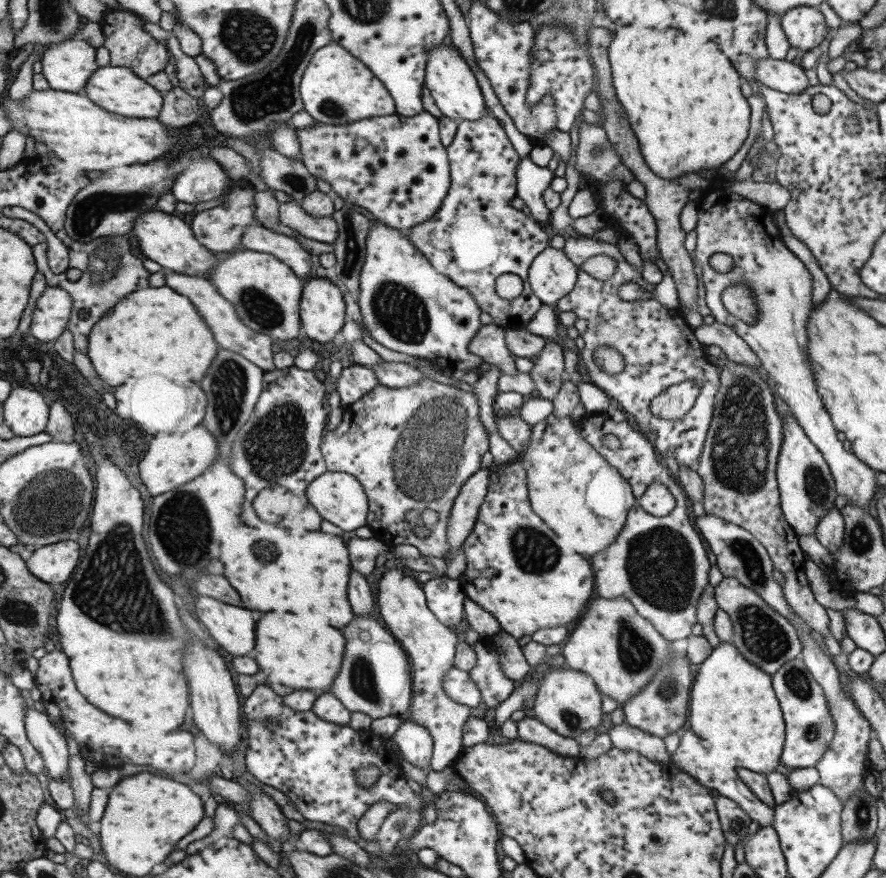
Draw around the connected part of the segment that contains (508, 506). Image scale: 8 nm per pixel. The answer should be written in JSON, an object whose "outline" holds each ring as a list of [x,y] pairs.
{"outline":[[[517,459],[509,464],[491,467],[487,494],[479,506],[476,521],[468,537],[462,542],[465,555],[465,570],[460,578],[462,592],[499,623],[500,630],[513,638],[530,635],[537,629],[564,626],[574,627],[589,599],[595,597],[593,574],[589,559],[579,554],[563,552],[557,548],[557,535],[533,513],[527,495],[527,479],[521,462]]]}

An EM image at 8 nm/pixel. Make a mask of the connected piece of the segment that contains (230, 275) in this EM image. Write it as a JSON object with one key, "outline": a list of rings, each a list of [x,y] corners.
{"outline":[[[229,251],[229,256],[222,254],[220,263],[208,278],[227,300],[236,305],[241,320],[249,328],[279,340],[295,340],[299,336],[303,327],[300,302],[304,281],[285,261],[267,252]]]}

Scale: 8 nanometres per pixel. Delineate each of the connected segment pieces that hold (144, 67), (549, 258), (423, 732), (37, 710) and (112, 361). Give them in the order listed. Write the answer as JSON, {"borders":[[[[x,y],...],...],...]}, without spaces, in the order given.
{"borders":[[[[111,6],[104,11],[102,21],[103,33],[105,33],[104,46],[110,53],[110,64],[132,68],[137,76],[149,78],[158,72],[163,72],[171,60],[171,52],[168,45],[161,44],[157,37],[145,30],[145,19],[136,12],[117,10]]],[[[548,246],[530,262],[526,279],[544,305],[554,305],[573,288],[576,268],[562,249]]],[[[406,718],[399,723],[398,729],[389,737],[396,744],[404,760],[413,766],[429,772],[432,738],[428,730],[413,719]]],[[[39,705],[29,707],[29,716],[24,723],[27,736],[33,746],[45,758],[46,767],[53,778],[69,775],[70,761],[67,736],[61,730],[54,728],[51,718],[45,714]]],[[[166,285],[126,296],[117,304],[117,312],[109,312],[93,327],[93,348],[89,350],[89,358],[99,376],[111,386],[121,386],[141,368],[141,364],[145,364],[145,360],[159,362],[161,358],[163,362],[163,358],[175,358],[175,362],[187,368],[191,380],[201,380],[217,356],[219,344],[191,300]]]]}

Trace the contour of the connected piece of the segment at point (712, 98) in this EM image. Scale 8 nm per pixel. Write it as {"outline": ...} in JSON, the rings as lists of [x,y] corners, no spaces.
{"outline":[[[635,24],[617,26],[617,30],[615,30],[615,34],[611,37],[606,50],[610,66],[611,85],[613,85],[615,97],[619,101],[619,105],[623,107],[628,125],[637,139],[639,152],[653,174],[661,178],[673,179],[687,172],[697,173],[700,170],[715,170],[720,164],[728,161],[742,147],[744,140],[748,138],[750,111],[746,98],[740,92],[739,74],[732,67],[729,59],[726,56],[721,56],[719,50],[701,50],[701,44],[699,44],[699,50],[697,52],[691,52],[687,48],[687,44],[683,42],[681,32],[679,30],[673,30],[673,28],[657,32],[659,38],[661,38],[661,42],[659,42],[661,46],[655,46],[655,44],[651,44],[651,34],[655,34],[655,32],[657,30],[653,30],[653,28],[637,28]]]}

